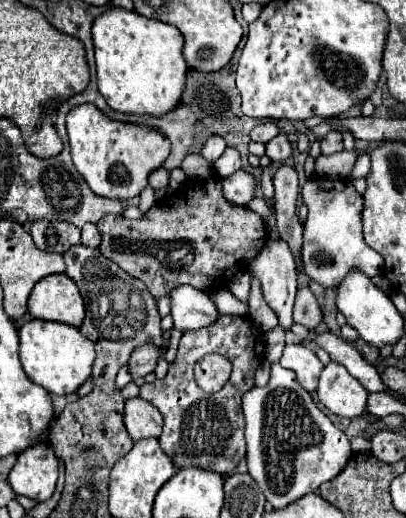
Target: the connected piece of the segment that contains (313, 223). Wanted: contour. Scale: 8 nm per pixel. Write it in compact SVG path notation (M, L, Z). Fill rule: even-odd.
M307 179L301 189L303 203L309 209L309 217L305 221L303 231L303 269L305 273L323 287L337 287L347 275L349 269L361 269L369 277L375 277L383 269L383 257L367 247L363 239L363 197L355 191L349 179Z

